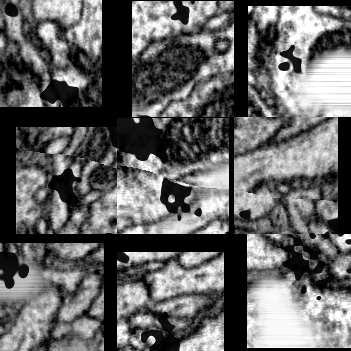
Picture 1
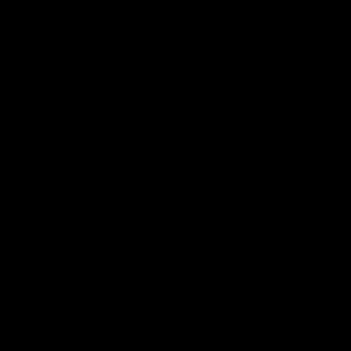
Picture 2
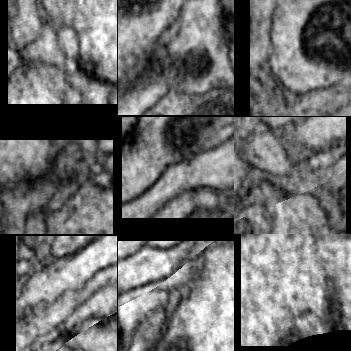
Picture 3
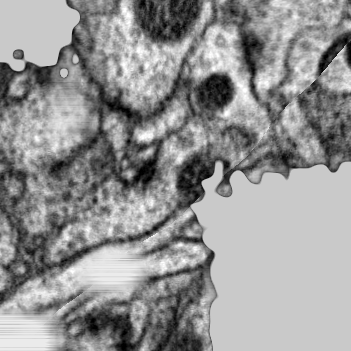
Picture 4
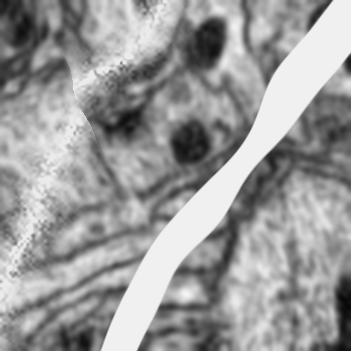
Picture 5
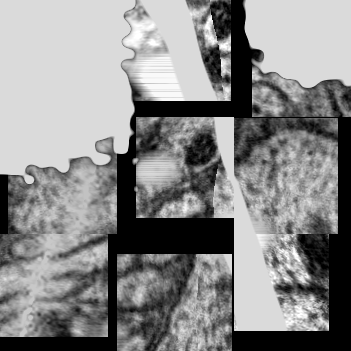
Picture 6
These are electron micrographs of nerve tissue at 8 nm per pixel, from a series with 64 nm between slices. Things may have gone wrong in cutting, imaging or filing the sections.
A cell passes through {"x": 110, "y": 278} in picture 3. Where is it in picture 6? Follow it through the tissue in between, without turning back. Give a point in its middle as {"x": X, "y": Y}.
{"x": 134, "y": 291}

